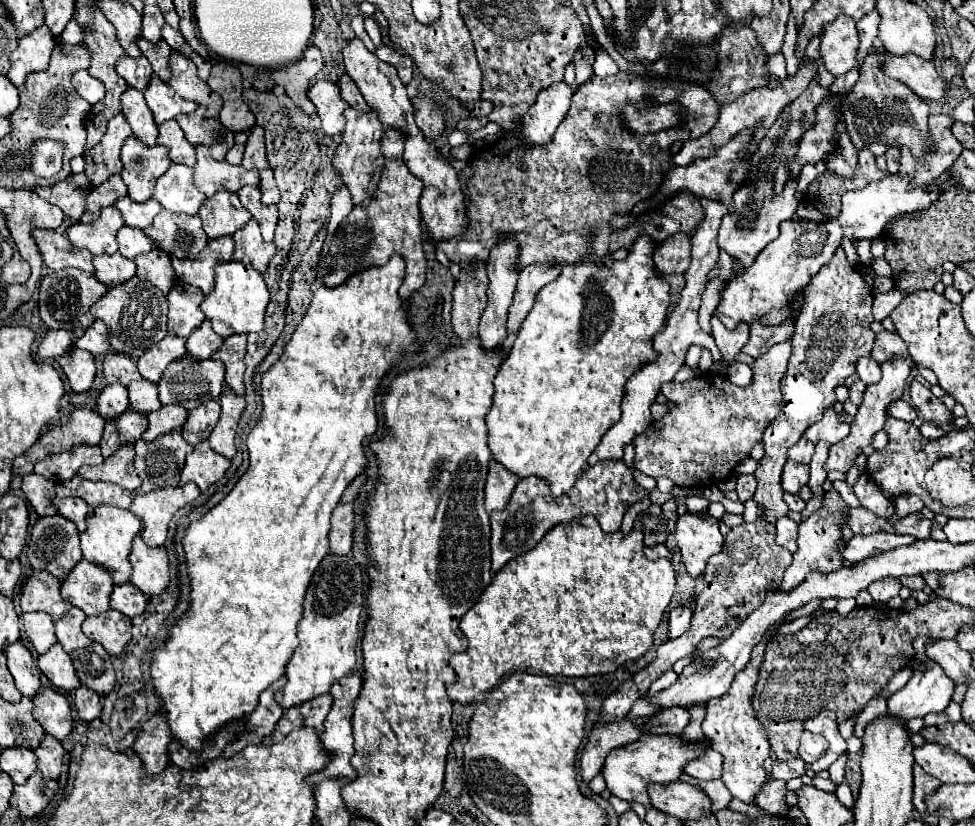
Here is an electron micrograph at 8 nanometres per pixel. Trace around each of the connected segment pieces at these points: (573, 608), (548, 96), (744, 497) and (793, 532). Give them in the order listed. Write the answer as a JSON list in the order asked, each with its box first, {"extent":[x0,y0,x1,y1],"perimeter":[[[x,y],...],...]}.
[{"extent":[446,515,674,705],"perimeter":[[[588,515],[586,517],[586,523],[582,519],[574,519],[570,523],[556,525],[544,537],[544,541],[538,543],[538,547],[534,547],[526,555],[520,555],[520,557],[512,559],[510,563],[506,563],[494,575],[490,587],[486,587],[486,591],[482,593],[480,601],[460,621],[460,629],[468,637],[468,649],[464,653],[458,653],[458,655],[454,655],[450,659],[450,667],[458,675],[458,681],[454,685],[446,686],[446,692],[450,700],[456,703],[462,703],[462,705],[472,705],[474,699],[476,699],[476,695],[480,695],[480,693],[484,693],[488,689],[494,689],[504,675],[508,675],[512,671],[518,671],[518,669],[524,672],[531,671],[553,677],[557,675],[586,677],[602,675],[602,673],[608,673],[608,671],[616,671],[622,663],[642,657],[652,647],[654,631],[662,623],[664,613],[666,613],[666,609],[670,605],[670,599],[672,599],[672,593],[674,593],[674,567],[672,567],[672,563],[668,559],[656,559],[656,561],[646,559],[644,553],[642,553],[642,547],[644,545],[642,545],[642,533],[640,531],[632,531],[630,535],[622,535],[620,531],[616,531],[616,533],[604,533],[598,527],[598,521]]]},{"extent":[524,81,572,145],"perimeter":[[[558,81],[540,91],[536,103],[524,115],[524,135],[528,145],[542,145],[550,141],[552,133],[562,123],[570,107],[572,93],[572,87],[564,81]]]},{"extent":[736,474,756,503],"perimeter":[[[740,474],[738,475],[738,481],[736,481],[736,493],[738,493],[738,499],[742,503],[750,501],[752,495],[756,491],[756,477],[753,474]]]},{"extent":[776,519,798,553],"perimeter":[[[778,519],[776,523],[776,543],[790,553],[796,551],[796,535],[798,535],[798,525],[792,519]]]}]

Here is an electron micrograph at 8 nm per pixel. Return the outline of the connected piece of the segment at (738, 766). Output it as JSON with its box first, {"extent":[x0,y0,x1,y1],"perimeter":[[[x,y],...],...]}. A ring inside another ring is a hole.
{"extent":[702,617,786,805],"perimeter":[[[782,617],[782,621],[774,623],[768,633],[766,633],[766,641],[762,641],[754,651],[752,651],[752,659],[746,665],[746,669],[742,669],[730,691],[722,697],[714,697],[710,699],[706,705],[706,719],[702,721],[702,729],[704,735],[710,735],[710,739],[714,739],[714,751],[718,751],[724,757],[724,775],[722,781],[728,787],[728,791],[732,793],[732,797],[752,805],[756,801],[756,795],[760,793],[760,789],[766,785],[768,775],[764,771],[764,759],[770,757],[770,743],[768,743],[768,735],[766,729],[762,727],[762,723],[756,719],[754,707],[752,707],[752,697],[754,697],[754,687],[758,681],[758,671],[764,659],[764,649],[768,645],[768,641],[772,639],[772,635],[776,635],[778,627],[786,623],[786,617]]]}

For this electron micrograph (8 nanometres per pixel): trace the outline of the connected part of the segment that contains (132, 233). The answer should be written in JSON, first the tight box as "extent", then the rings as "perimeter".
{"extent":[118,227,154,259],"perimeter":[[[122,227],[118,231],[118,245],[120,245],[118,253],[122,257],[134,259],[140,253],[148,253],[154,243],[150,243],[150,239],[142,231],[132,229],[132,227]]]}

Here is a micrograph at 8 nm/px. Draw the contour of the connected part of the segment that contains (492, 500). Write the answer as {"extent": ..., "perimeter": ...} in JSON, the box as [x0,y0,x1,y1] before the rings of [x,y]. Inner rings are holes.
{"extent":[484,459,518,513],"perimeter":[[[492,459],[490,467],[488,467],[486,493],[484,493],[486,495],[486,499],[484,499],[486,511],[488,513],[500,511],[508,503],[508,499],[510,499],[514,487],[516,487],[516,483],[518,483],[518,475],[514,475],[506,467],[502,467],[502,463],[498,463],[498,461]]]}

